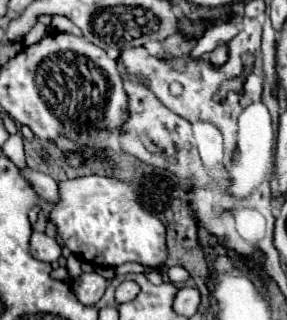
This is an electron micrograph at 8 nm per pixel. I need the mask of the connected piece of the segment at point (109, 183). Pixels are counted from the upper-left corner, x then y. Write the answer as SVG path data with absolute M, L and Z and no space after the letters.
M84 176L64 180L58 186L60 202L54 206L50 220L56 224L64 244L78 258L110 268L126 262L158 268L166 262L166 228L136 200L122 196L122 190L132 190L128 184L108 176Z

